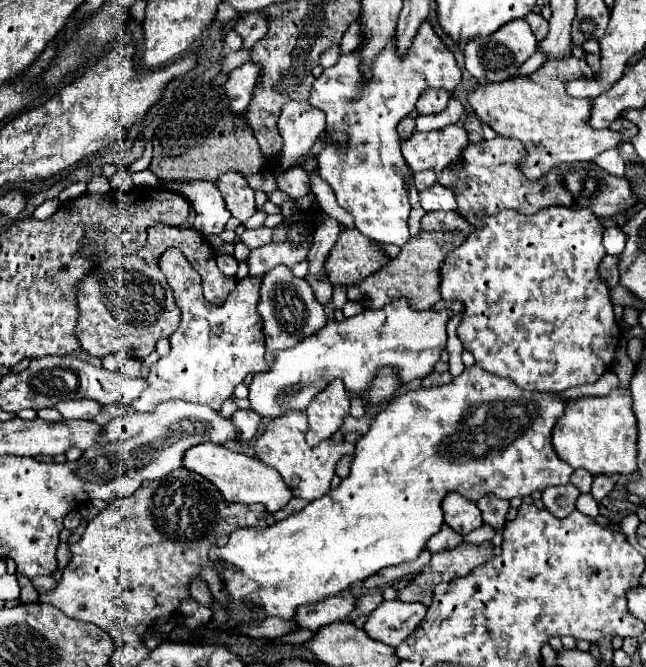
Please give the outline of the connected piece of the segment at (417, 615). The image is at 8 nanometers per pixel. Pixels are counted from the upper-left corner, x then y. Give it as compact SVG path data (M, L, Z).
M400 599L382 601L364 625L364 631L390 647L398 647L412 629L416 629L426 617L428 607L424 603L404 603Z

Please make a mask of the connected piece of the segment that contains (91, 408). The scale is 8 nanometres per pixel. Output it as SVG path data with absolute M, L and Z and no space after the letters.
M72 399L72 401L60 401L56 409L62 413L64 419L94 419L102 405L92 399Z

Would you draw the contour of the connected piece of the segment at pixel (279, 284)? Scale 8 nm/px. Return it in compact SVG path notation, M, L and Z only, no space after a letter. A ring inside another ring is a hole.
M282 265L268 271L262 277L258 309L260 309L260 315L264 319L266 351L292 349L306 335L310 335L310 331L316 331L326 321L324 307L320 307L320 305L316 305L316 301L312 301L312 289L308 289L308 283L304 279L294 277L292 271L288 267L282 267Z

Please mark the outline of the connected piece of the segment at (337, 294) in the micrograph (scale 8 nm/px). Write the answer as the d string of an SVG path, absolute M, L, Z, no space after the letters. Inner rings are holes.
M342 285L342 287L334 287L334 295L332 295L332 305L328 305L328 317L332 317L332 311L334 309L338 309L338 307L344 307L346 305L346 301L348 301L348 297L346 297L346 287Z

